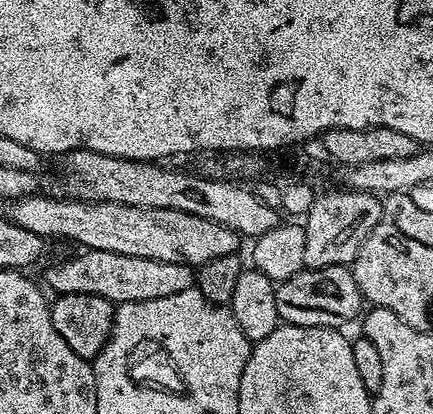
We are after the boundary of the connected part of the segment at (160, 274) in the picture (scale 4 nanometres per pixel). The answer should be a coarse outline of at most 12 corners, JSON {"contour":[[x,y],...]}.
{"contour":[[86,249],[45,274],[59,294],[108,302],[194,289],[183,262]]}

